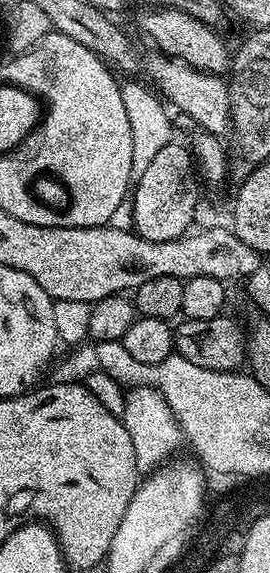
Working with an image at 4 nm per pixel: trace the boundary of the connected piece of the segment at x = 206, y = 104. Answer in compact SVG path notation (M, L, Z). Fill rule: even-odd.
M152 52L145 62L143 59L142 70L148 73L149 80L147 79L147 81L153 87L157 86L155 89L163 95L167 105L173 111L190 117L195 125L206 133L217 136L229 133L232 124L232 109L228 96L228 82L223 77L196 70L179 59L168 57L167 54L161 52Z

